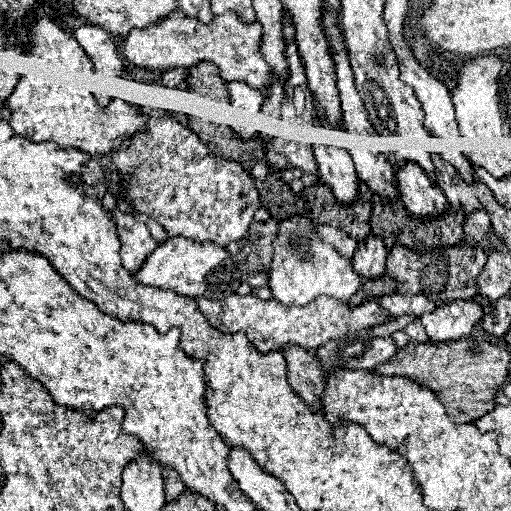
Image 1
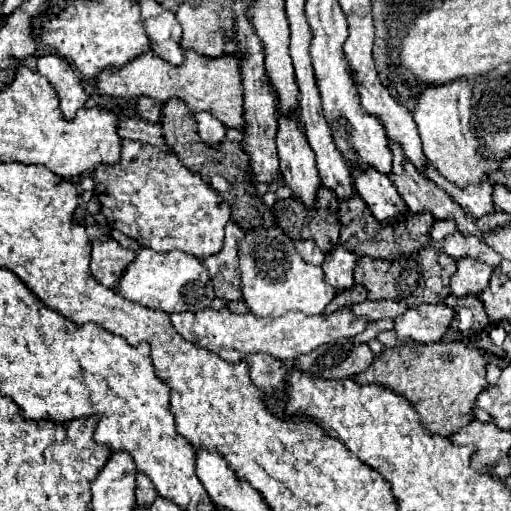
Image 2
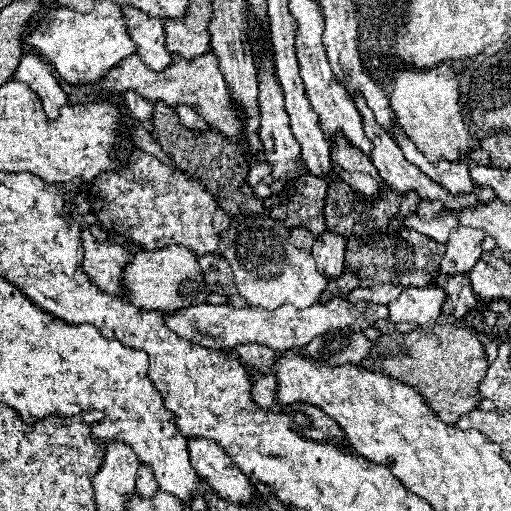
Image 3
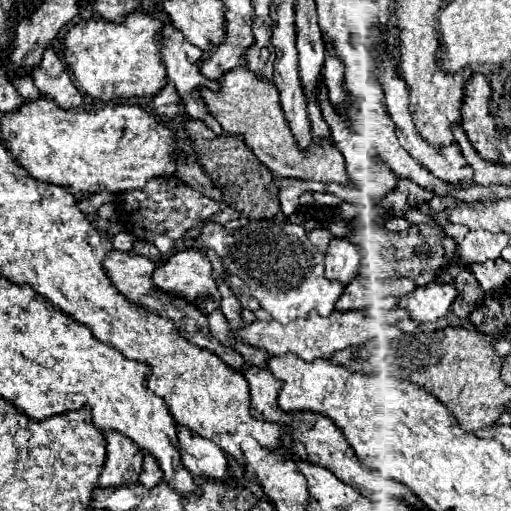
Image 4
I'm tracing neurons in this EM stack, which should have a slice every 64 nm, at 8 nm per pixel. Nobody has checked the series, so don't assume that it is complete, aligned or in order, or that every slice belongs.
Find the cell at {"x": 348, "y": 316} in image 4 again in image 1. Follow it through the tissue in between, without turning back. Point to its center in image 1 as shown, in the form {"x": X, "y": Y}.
{"x": 268, "y": 326}

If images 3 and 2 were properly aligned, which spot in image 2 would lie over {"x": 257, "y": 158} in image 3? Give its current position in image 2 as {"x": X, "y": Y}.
{"x": 272, "y": 164}

